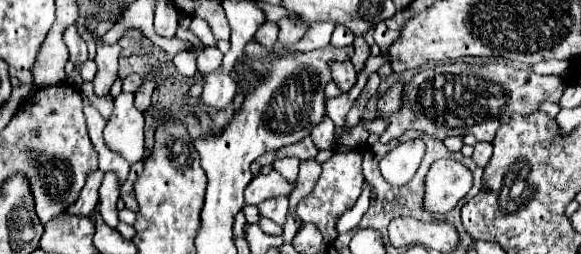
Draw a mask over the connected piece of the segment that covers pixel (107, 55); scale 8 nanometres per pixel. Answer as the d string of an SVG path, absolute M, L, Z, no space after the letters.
M100 41L98 53L94 57L98 65L98 73L94 79L94 93L96 97L108 97L112 83L118 79L118 57L120 57L120 45L102 45Z

